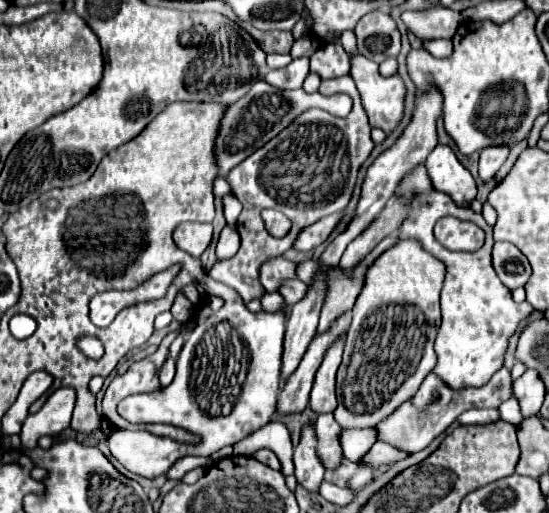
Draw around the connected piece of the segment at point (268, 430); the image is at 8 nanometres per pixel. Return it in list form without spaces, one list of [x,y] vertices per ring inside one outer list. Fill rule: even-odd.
[[[271,420],[269,424],[265,424],[263,428],[259,428],[257,432],[253,432],[251,436],[243,438],[233,446],[235,454],[241,456],[251,456],[261,448],[269,448],[277,454],[277,458],[281,458],[281,472],[285,476],[294,473],[293,445],[289,438],[289,430],[283,422]]]

